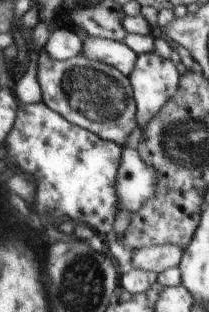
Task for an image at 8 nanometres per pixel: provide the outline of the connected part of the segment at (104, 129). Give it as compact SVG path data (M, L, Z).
M46 49L38 54L36 76L42 100L75 125L91 130L104 140L126 145L137 127L136 99L129 76L116 67L102 61L91 61L82 55L57 61Z

